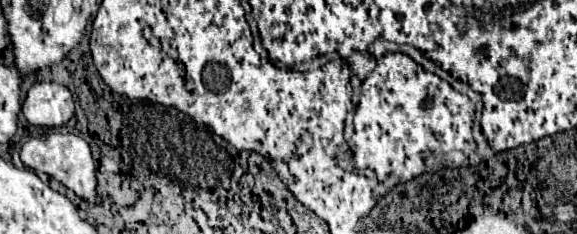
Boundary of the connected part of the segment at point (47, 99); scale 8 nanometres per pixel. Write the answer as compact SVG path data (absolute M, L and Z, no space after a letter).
M36 83L30 87L26 101L22 105L24 117L38 127L60 127L72 119L72 113L68 113L68 95L62 93L60 83Z

